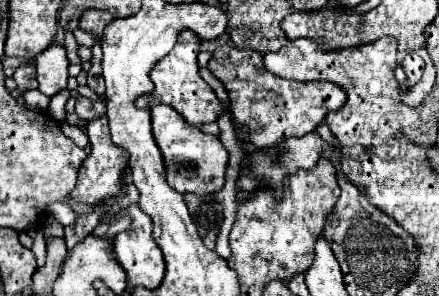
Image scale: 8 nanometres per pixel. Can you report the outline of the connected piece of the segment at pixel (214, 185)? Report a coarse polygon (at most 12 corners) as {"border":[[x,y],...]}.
{"border":[[169,105],[151,109],[167,183],[177,193],[223,187],[229,153]]}

